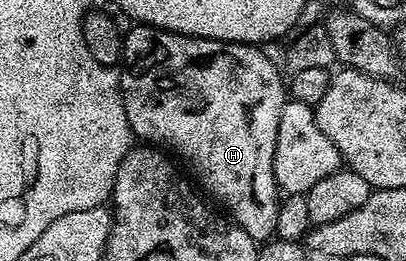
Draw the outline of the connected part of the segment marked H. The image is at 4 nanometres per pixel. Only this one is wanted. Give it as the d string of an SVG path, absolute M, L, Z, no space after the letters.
M139 23L133 24L131 27L132 30L127 30L124 33L124 56L119 74L120 94L124 100L126 119L132 128L133 138L153 147L159 147L169 154L177 153L196 172L196 177L200 180L201 185L199 188L213 202L220 201L219 208L237 225L240 225L242 231L246 231L246 235L250 235L250 239L254 239L257 243L273 240L278 223L278 207L282 200L282 190L276 184L276 176L274 175L274 147L278 141L278 119L282 119L286 100L285 78L283 76L280 78L275 63L263 53L265 50L254 45L239 45L237 41L215 41L205 37L187 37L181 33L171 33L165 29L155 29L152 25Z

